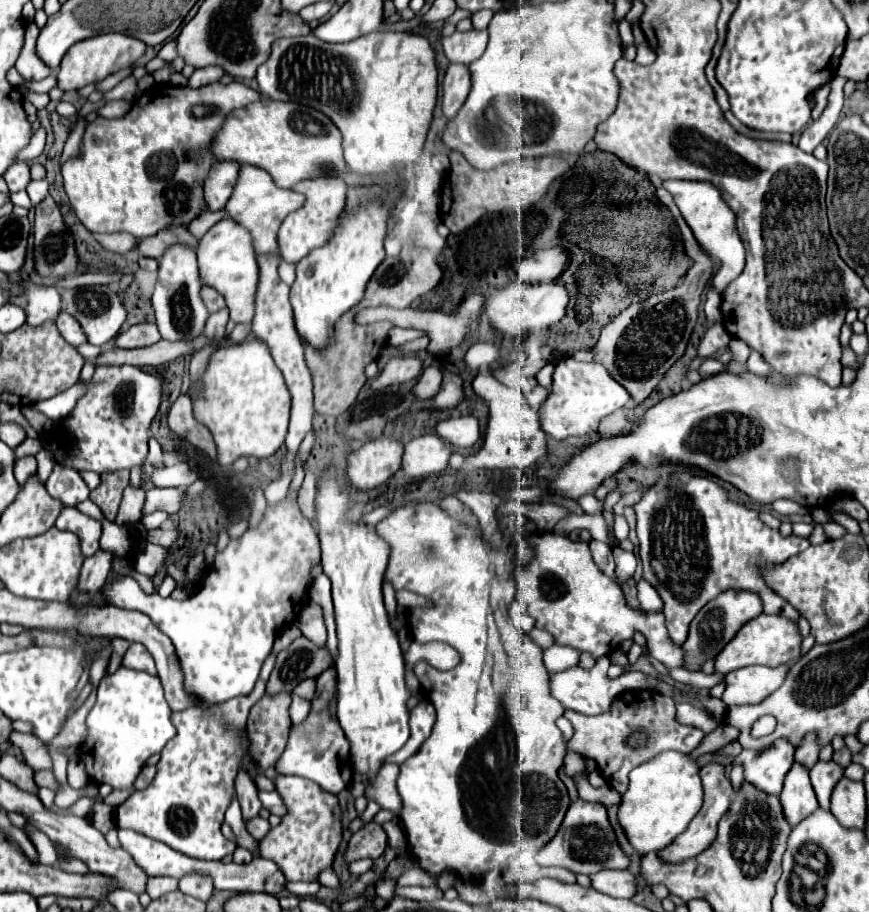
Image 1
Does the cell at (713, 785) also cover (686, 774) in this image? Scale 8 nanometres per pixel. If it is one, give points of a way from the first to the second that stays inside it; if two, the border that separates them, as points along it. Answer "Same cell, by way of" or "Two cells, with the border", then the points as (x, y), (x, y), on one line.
Two cells, with the border (661, 850), (668, 847), (676, 837), (679, 837), (686, 830), (690, 821), (702, 808), (703, 785), (699, 774), (701, 768)

